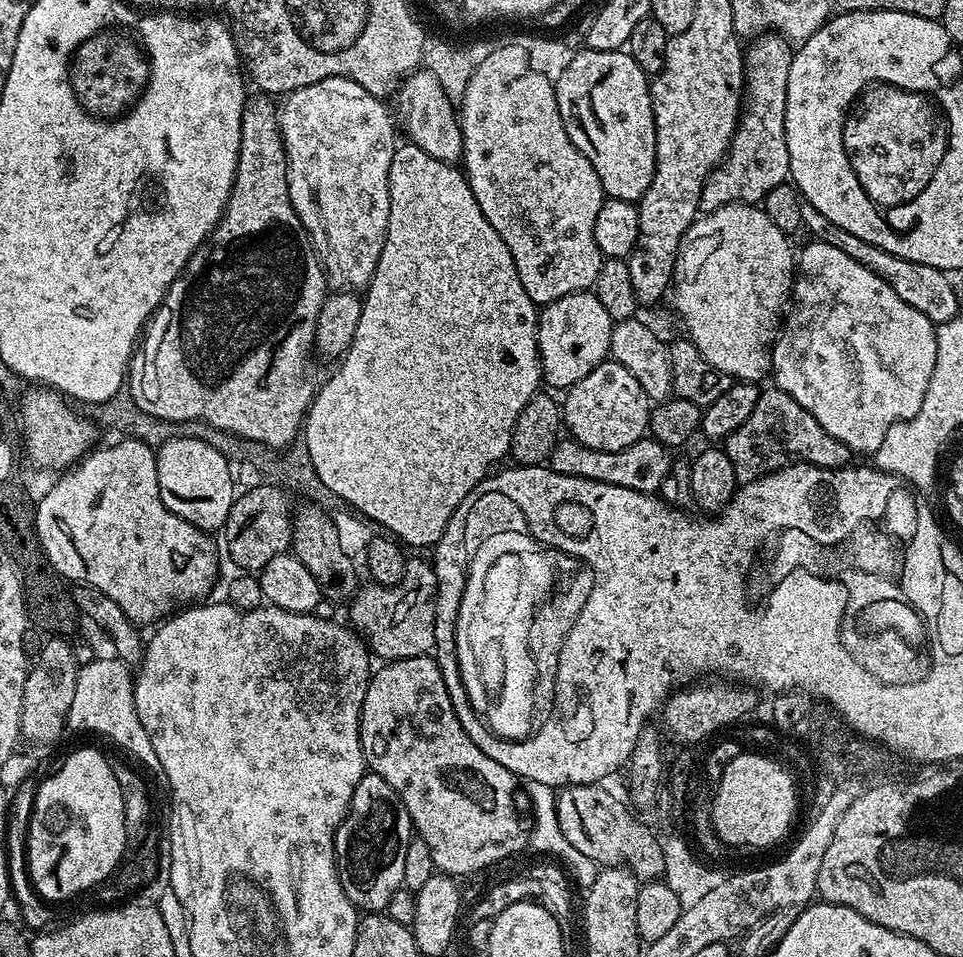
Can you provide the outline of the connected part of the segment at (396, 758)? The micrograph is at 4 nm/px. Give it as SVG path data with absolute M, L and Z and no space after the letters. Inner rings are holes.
M435 655L394 660L380 667L373 671L362 702L360 741L364 762L371 772L386 778L398 798L402 798L415 835L430 846L430 858L434 858L437 873L461 878L526 848L526 828L520 825L520 816L516 813L517 777L474 746L470 734L458 722Z

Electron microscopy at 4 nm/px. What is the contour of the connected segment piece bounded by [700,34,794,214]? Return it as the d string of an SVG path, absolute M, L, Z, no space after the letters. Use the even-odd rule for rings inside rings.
M761 34L744 53L744 90L740 123L728 154L704 183L700 212L709 213L727 204L759 205L774 186L789 179L790 150L786 150L786 82L790 82L793 45L779 34Z

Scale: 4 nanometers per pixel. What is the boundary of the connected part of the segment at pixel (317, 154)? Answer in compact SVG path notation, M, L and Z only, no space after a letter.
M331 76L322 82L314 82L310 86L302 86L298 90L287 93L283 97L284 105L281 103L278 108L278 119L280 122L280 136L284 139L284 149L288 159L288 193L290 202L302 222L302 226L308 231L308 239L312 241L317 256L320 257L327 279L336 283L335 287L340 290L364 290L372 281L374 270L378 266L378 258L382 254L382 246L386 242L388 223L390 222L390 190L388 189L388 171L390 162L394 158L398 147L396 140L396 128L392 125L392 116L383 99L370 94L358 82L354 82L345 76Z

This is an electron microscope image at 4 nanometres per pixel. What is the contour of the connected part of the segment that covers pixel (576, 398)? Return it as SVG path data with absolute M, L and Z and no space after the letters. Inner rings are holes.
M609 358L586 374L582 382L567 389L562 400L563 427L573 440L594 450L622 450L645 439L650 428L650 401L638 386L638 378L626 366Z

